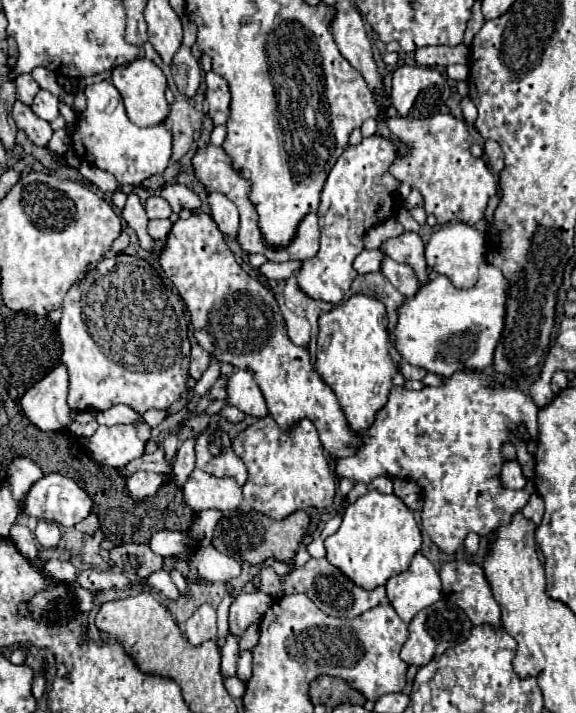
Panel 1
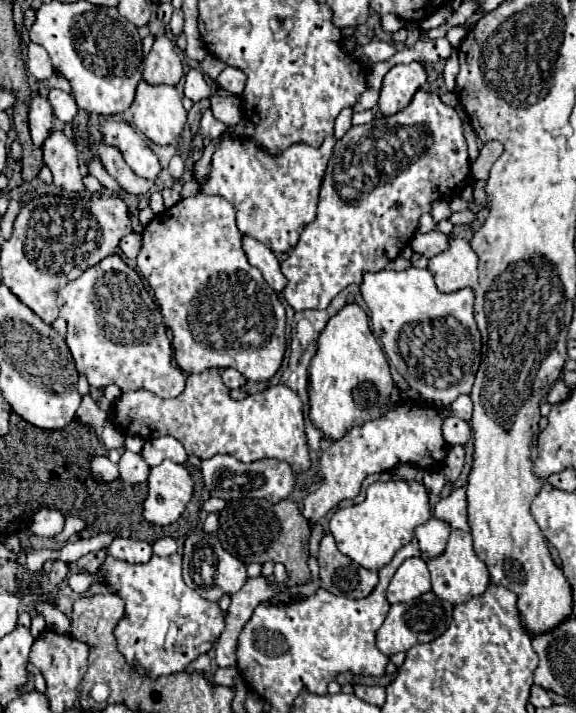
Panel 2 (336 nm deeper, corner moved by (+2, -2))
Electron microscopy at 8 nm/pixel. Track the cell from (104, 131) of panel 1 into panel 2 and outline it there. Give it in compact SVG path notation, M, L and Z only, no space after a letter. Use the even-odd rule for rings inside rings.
M111 114L99 122L99 132L103 136L103 142L117 148L127 166L141 178L155 180L161 172L159 158L155 152L147 146L147 140L137 134L125 120L121 120L121 114Z

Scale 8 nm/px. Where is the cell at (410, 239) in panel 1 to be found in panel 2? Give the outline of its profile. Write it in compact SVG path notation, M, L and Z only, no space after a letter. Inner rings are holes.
M435 230L427 232L427 234L417 232L409 246L413 248L415 254L421 254L425 258L433 258L433 256L437 256L449 248L449 236L435 232Z

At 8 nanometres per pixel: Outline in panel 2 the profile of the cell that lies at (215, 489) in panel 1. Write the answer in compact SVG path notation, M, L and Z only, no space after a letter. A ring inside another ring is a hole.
M163 460L151 468L149 494L143 502L143 518L155 526L177 522L193 498L193 480L183 464Z

